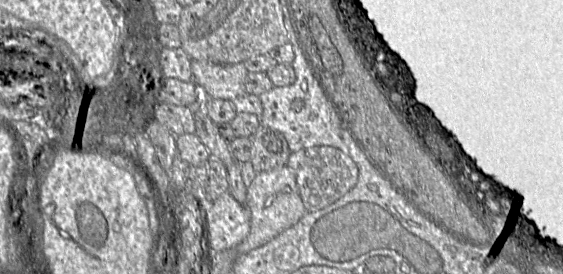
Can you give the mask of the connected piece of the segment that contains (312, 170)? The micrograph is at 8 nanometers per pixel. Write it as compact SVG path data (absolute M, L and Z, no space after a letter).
M313 146L291 152L287 166L294 171L307 211L323 209L349 192L357 183L359 168L350 156L331 146Z

